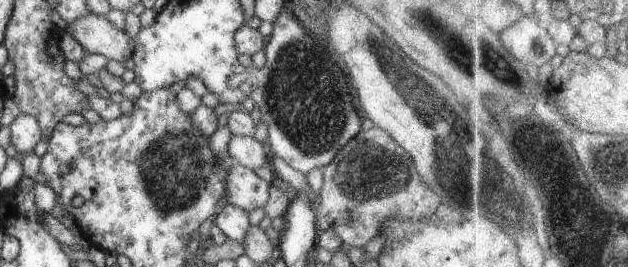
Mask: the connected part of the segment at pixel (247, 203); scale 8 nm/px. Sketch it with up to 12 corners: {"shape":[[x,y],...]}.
{"shape":[[228,159],[226,202],[263,209],[272,184]]}

